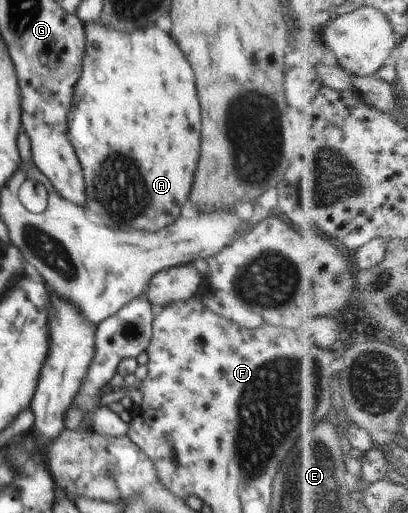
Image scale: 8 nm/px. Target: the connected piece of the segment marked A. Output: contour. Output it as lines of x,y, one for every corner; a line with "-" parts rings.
101,22
97,23
89,23
85,26
86,49
81,76
74,86
73,108
69,109
69,114
67,115
67,134
82,166
86,186
86,204
84,208
89,208
95,214
99,214
105,225
112,229
135,229
154,233
169,226
169,224
172,225
174,223
173,220
176,221
181,215
186,213
187,208
183,204
187,204
187,207
189,205
187,200
189,200
193,174
195,174
195,168
197,168
197,162
199,162
199,150
201,150
201,110
199,110
193,70
191,70
189,62
183,58
183,54
177,48
177,44
169,38
169,34
165,34
157,26
149,26
149,28
144,28
140,31
124,33
117,30
109,30

